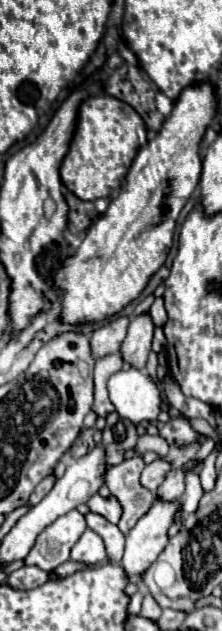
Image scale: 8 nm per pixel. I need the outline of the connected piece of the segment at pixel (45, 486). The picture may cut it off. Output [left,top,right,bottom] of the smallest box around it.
[28,474,56,506]

